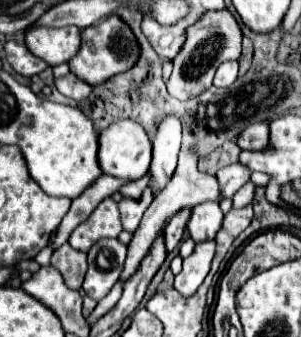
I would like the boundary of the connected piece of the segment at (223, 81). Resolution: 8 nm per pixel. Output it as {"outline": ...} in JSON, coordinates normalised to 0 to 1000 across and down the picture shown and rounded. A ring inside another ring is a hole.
{"outline":[[[744,181],[711,228],[718,258],[764,258],[791,228],[791,181]]]}

